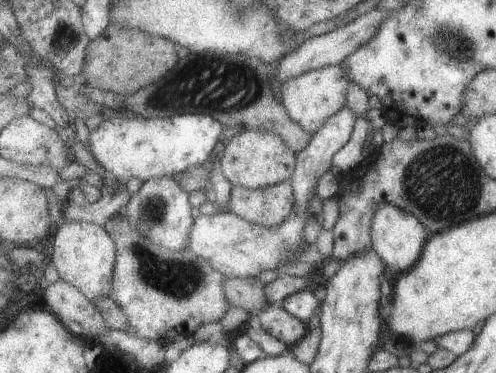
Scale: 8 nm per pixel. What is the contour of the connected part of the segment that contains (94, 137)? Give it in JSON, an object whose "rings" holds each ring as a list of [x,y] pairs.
{"rings":[[[191,113],[169,118],[141,118],[125,114],[121,118],[105,118],[91,131],[90,148],[95,160],[117,180],[133,177],[148,181],[173,177],[198,164],[208,163],[217,142],[224,141],[227,127],[214,116]]]}

